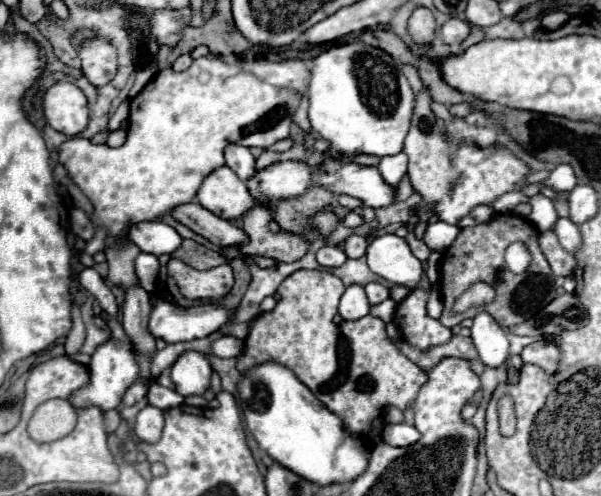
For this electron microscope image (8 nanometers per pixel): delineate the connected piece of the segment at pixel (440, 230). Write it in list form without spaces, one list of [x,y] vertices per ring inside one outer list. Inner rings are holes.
[[[429,222],[427,228],[425,228],[425,234],[423,234],[423,242],[435,250],[435,252],[441,252],[445,250],[447,246],[451,246],[451,242],[457,238],[459,234],[459,226],[451,226],[447,222]]]

